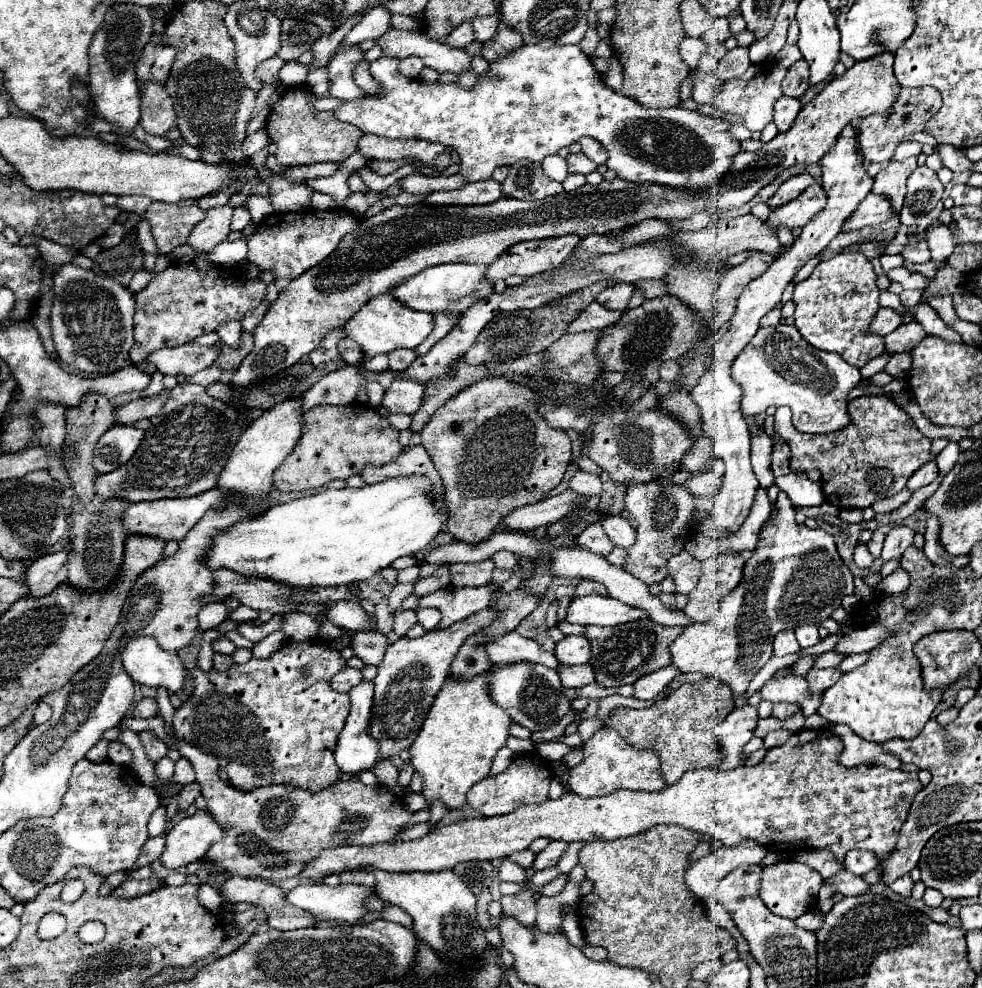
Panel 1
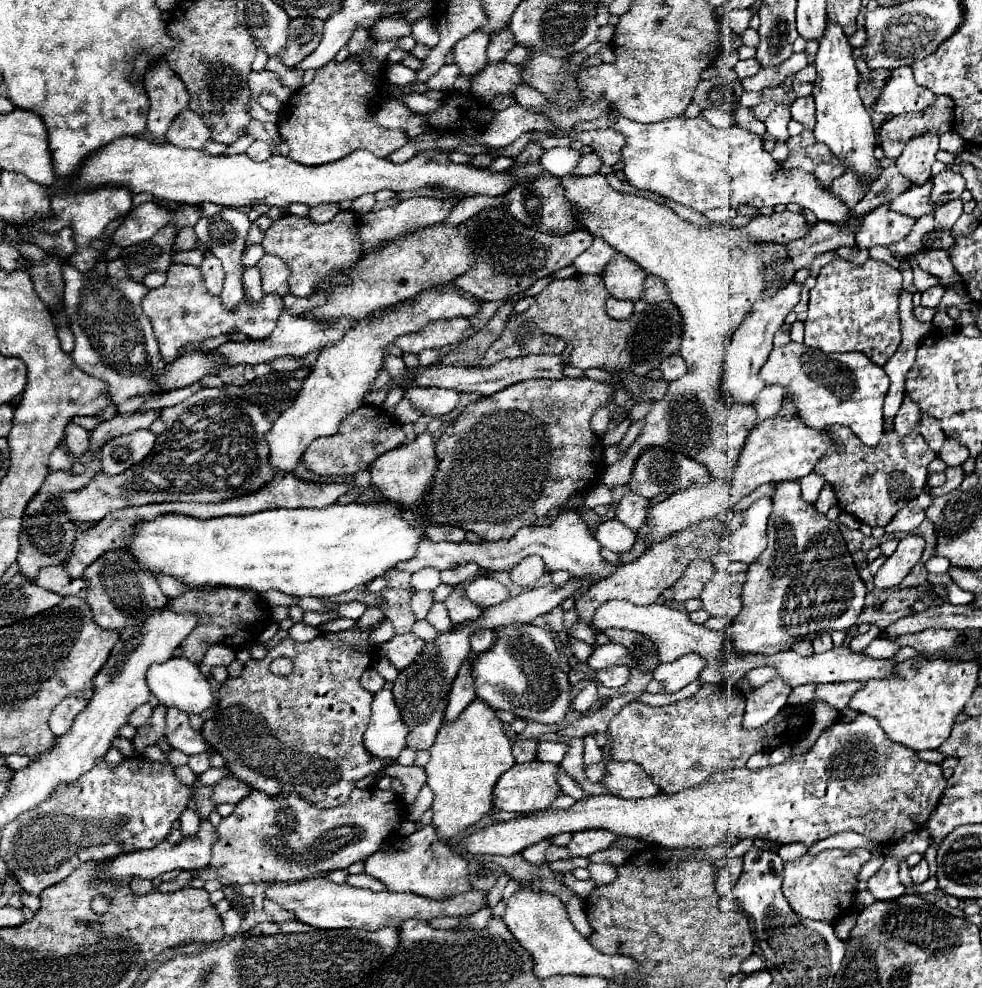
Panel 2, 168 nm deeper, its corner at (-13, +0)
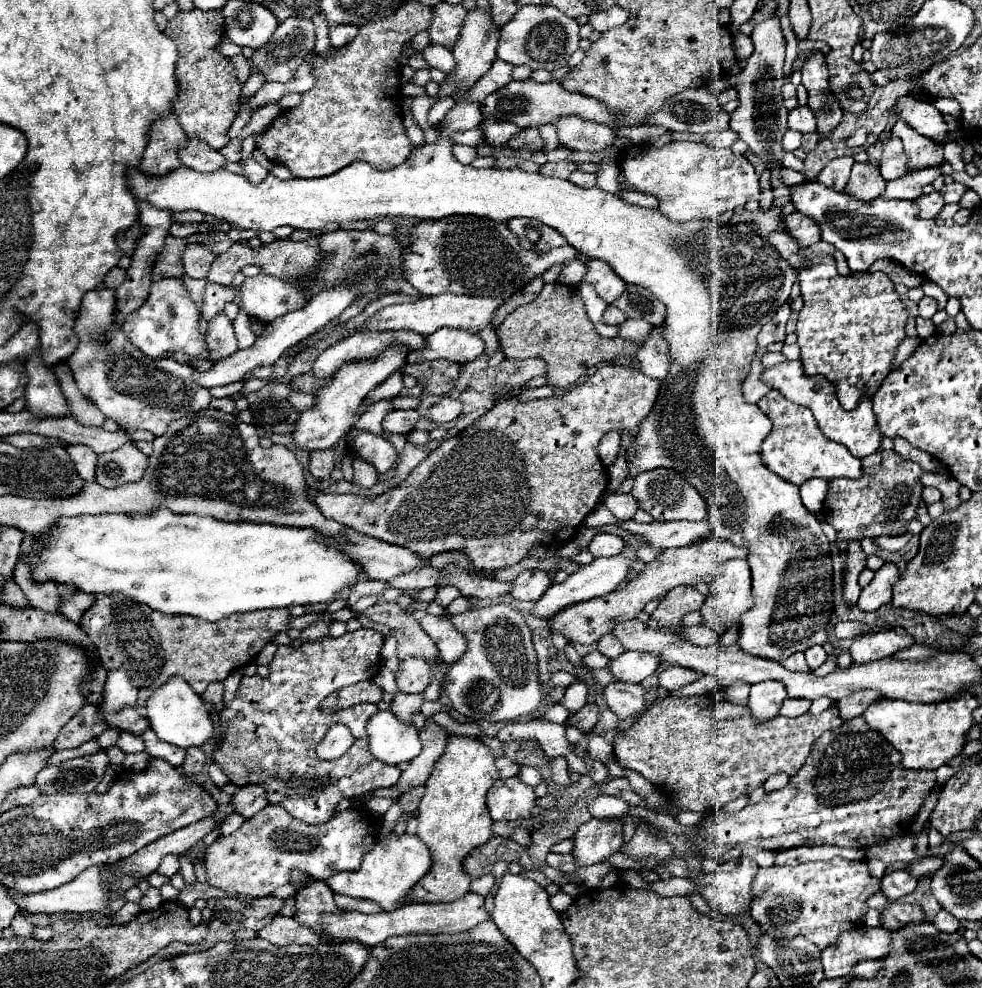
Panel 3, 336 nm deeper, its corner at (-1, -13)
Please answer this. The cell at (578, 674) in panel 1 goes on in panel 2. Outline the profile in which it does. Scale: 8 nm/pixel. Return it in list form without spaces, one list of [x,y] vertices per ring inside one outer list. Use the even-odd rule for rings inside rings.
[[[611,666],[611,668],[603,668],[597,672],[595,676],[601,684],[609,686],[609,688],[621,688],[629,682],[629,668],[627,666]]]

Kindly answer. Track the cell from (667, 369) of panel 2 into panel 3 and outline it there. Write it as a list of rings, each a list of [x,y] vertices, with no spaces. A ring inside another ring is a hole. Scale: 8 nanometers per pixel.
[[[657,327],[657,331],[653,331],[651,339],[647,339],[647,343],[639,349],[637,361],[639,361],[641,371],[645,375],[649,375],[651,379],[661,381],[669,375],[671,357],[669,357],[669,347],[663,337],[663,327]]]

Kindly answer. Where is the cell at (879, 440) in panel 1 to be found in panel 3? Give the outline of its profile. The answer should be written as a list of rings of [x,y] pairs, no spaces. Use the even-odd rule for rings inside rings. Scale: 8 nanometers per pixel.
[[[879,451],[861,459],[863,473],[859,479],[835,477],[829,479],[829,491],[823,505],[825,521],[837,531],[837,545],[845,551],[847,541],[861,541],[877,535],[899,535],[905,523],[915,517],[921,501],[921,467],[899,457],[895,451]]]

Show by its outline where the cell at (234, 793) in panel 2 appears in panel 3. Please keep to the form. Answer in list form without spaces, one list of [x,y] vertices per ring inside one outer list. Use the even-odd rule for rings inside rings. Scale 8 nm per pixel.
[[[247,785],[247,787],[241,787],[233,797],[231,797],[231,805],[235,807],[235,813],[239,813],[241,817],[249,819],[253,817],[255,813],[259,813],[267,803],[265,799],[265,791],[261,787],[255,787],[255,785]]]

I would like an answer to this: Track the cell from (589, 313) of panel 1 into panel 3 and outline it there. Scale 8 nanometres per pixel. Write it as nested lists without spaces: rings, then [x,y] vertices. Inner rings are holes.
[[[609,305],[609,307],[605,309],[603,317],[601,317],[601,321],[603,321],[605,325],[621,325],[625,319],[627,319],[627,315],[625,315],[621,309],[617,309],[615,305]]]

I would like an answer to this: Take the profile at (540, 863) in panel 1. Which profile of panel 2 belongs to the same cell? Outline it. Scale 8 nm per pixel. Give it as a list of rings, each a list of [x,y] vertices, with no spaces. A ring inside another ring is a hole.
[[[575,832],[569,842],[571,856],[591,856],[595,852],[607,850],[613,842],[617,842],[621,836],[615,836],[615,832]]]

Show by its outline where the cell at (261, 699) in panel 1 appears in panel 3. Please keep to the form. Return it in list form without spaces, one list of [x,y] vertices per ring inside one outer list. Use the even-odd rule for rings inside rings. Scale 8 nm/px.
[[[359,629],[353,633],[345,633],[341,637],[327,637],[319,643],[303,643],[299,647],[291,645],[279,645],[273,661],[269,663],[269,677],[243,677],[237,689],[237,695],[233,701],[225,703],[223,711],[219,713],[219,737],[213,751],[213,761],[221,767],[221,771],[229,777],[229,781],[237,787],[245,785],[259,785],[265,789],[265,797],[271,805],[283,807],[287,813],[291,813],[295,819],[301,819],[305,823],[325,823],[333,817],[337,805],[341,799],[349,797],[361,797],[363,793],[369,793],[379,787],[391,787],[399,781],[401,771],[397,767],[391,767],[383,761],[375,761],[371,753],[367,753],[367,717],[377,711],[377,705],[353,705],[349,709],[337,709],[327,713],[321,705],[325,697],[331,693],[353,685],[357,681],[373,679],[379,671],[379,651],[383,645],[381,633],[373,629]],[[341,723],[351,729],[355,743],[349,747],[349,751],[335,759],[335,761],[319,761],[315,757],[317,743],[325,737],[331,725]]]

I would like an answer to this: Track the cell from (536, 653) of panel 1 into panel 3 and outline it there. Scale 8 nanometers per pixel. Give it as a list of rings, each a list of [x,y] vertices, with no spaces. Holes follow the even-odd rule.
[[[425,615],[425,619],[421,621],[423,631],[435,641],[441,659],[451,665],[455,661],[459,661],[463,657],[463,653],[467,651],[467,641],[461,637],[459,631],[455,631],[455,627],[441,619],[441,617],[433,617],[433,615]]]

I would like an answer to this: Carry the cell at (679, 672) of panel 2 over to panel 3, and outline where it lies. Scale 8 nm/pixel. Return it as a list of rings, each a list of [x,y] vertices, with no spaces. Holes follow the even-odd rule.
[[[667,667],[659,673],[659,687],[667,689],[667,691],[675,691],[697,679],[701,679],[701,673],[695,673],[691,669],[683,669],[683,667]]]

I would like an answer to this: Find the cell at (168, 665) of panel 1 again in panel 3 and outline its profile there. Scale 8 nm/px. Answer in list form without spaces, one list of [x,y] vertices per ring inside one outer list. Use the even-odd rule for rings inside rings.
[[[173,675],[163,683],[145,703],[145,717],[151,723],[151,729],[157,733],[161,741],[167,741],[177,747],[201,747],[213,733],[213,723],[209,719],[209,711],[203,699],[187,685],[187,681],[179,675]]]

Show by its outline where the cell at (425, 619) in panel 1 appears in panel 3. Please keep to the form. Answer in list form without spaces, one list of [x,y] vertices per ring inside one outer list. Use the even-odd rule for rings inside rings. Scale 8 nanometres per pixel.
[[[491,605],[483,609],[471,609],[467,613],[451,615],[445,611],[441,617],[447,617],[457,631],[463,633],[467,639],[467,653],[463,659],[457,663],[449,665],[447,671],[447,683],[445,691],[453,703],[453,709],[459,711],[465,717],[471,717],[475,721],[485,719],[485,721],[515,721],[519,717],[527,717],[535,713],[537,709],[543,707],[547,697],[543,695],[543,685],[539,679],[539,669],[537,669],[537,653],[533,649],[531,641],[531,631],[519,611],[515,611],[509,605]]]

